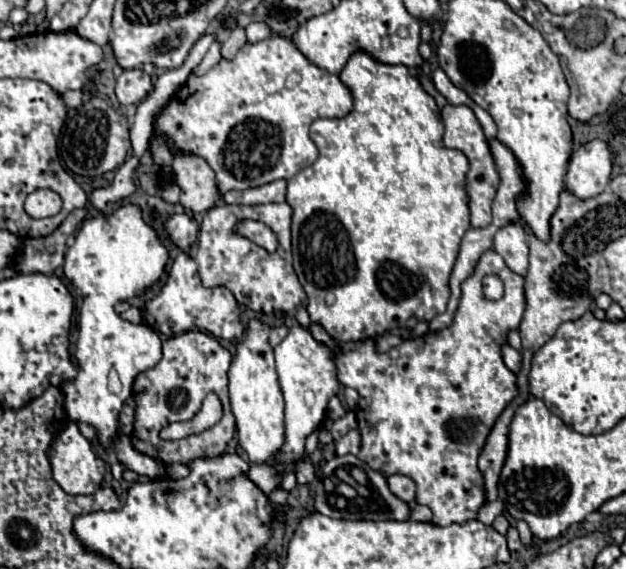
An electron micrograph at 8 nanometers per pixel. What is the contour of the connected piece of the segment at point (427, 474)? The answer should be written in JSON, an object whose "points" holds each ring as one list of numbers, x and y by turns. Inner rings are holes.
{"points":[[487,250,473,276,461,284,461,302,453,324,439,332,427,332,411,342,401,342,385,354,377,354,373,340,347,342,345,352,337,356,337,376,343,386,359,392,355,416,361,432,361,450,357,454,369,468,389,476,405,474,417,486,417,504,425,504,433,512,433,522,447,526,449,522,475,520,479,508,485,504,485,480,479,472,477,460,493,430,497,418,507,404,517,396,517,376,505,366,501,346,507,342,511,330,517,330,527,308,523,278,511,272,503,258],[497,274,505,282,505,296,501,300,487,300,483,294,483,276]]}

